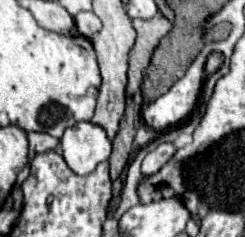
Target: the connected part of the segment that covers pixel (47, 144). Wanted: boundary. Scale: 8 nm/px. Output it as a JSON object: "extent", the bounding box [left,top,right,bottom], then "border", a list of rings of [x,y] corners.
{"extent":[28,132,58,159],"border":[[[28,132],[29,142],[29,159],[34,158],[38,152],[48,152],[48,150],[54,150],[58,146],[58,138],[52,138],[50,134],[44,134],[44,132]]]}

